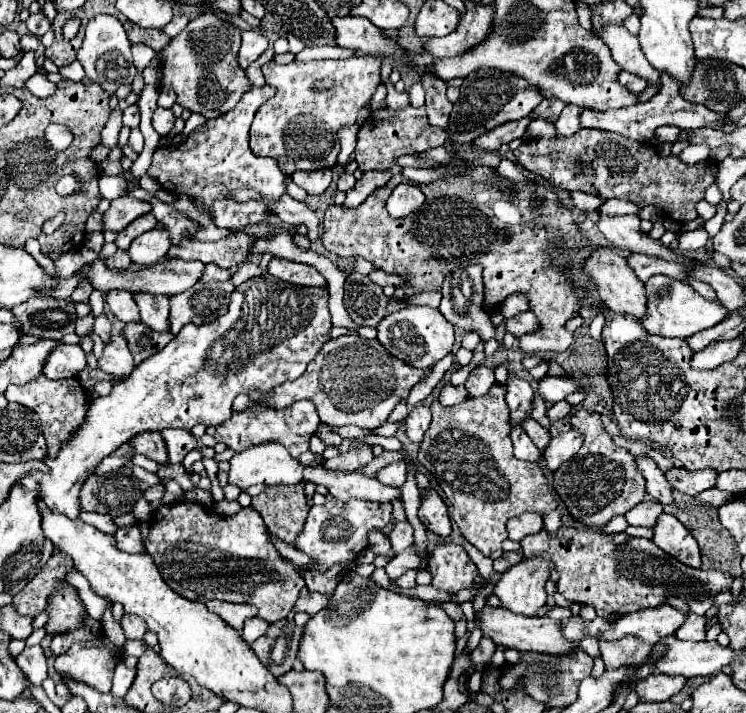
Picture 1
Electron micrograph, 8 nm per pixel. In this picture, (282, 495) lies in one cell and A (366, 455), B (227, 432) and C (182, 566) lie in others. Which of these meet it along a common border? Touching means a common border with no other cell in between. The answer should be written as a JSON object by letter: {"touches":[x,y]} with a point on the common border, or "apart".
{"A":"apart","B":"apart","C":{"touches":[261,517]}}

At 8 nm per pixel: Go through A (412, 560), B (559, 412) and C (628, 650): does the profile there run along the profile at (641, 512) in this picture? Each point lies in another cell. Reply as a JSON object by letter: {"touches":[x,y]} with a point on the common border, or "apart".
{"A":"apart","B":"apart","C":"apart"}

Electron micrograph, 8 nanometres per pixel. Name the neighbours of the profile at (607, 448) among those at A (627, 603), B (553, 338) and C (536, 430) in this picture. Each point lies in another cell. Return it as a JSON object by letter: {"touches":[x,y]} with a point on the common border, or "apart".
{"A":{"touches":[592,528]},"B":"apart","C":"apart"}

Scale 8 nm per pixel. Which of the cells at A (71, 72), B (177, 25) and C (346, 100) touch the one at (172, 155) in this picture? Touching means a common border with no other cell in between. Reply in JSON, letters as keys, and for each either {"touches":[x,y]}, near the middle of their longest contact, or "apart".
{"A":"apart","B":"apart","C":{"touches":[249,129]}}

